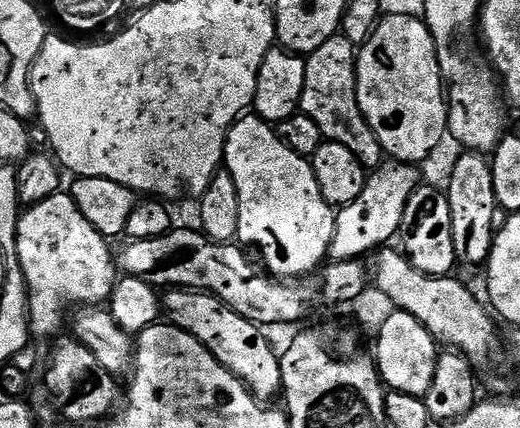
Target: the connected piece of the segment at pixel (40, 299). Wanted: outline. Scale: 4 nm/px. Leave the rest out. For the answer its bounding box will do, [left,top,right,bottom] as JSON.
[17,191,119,337]

